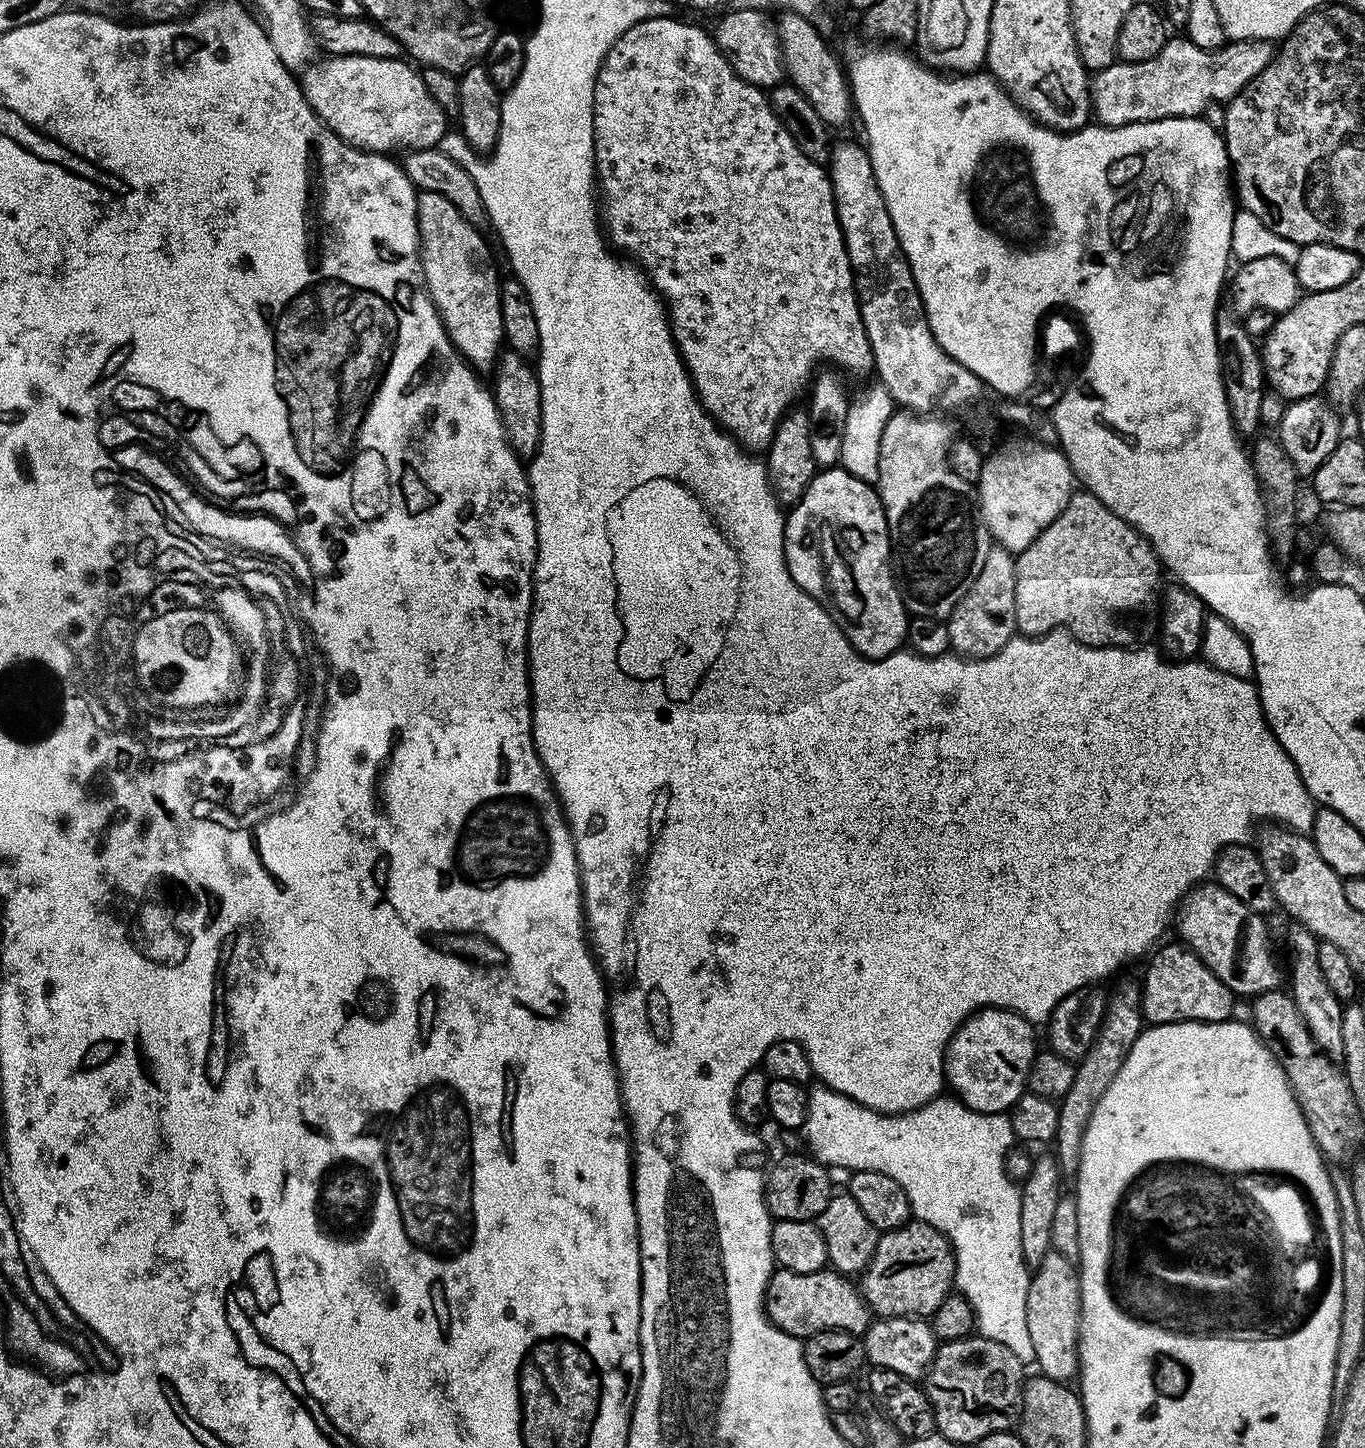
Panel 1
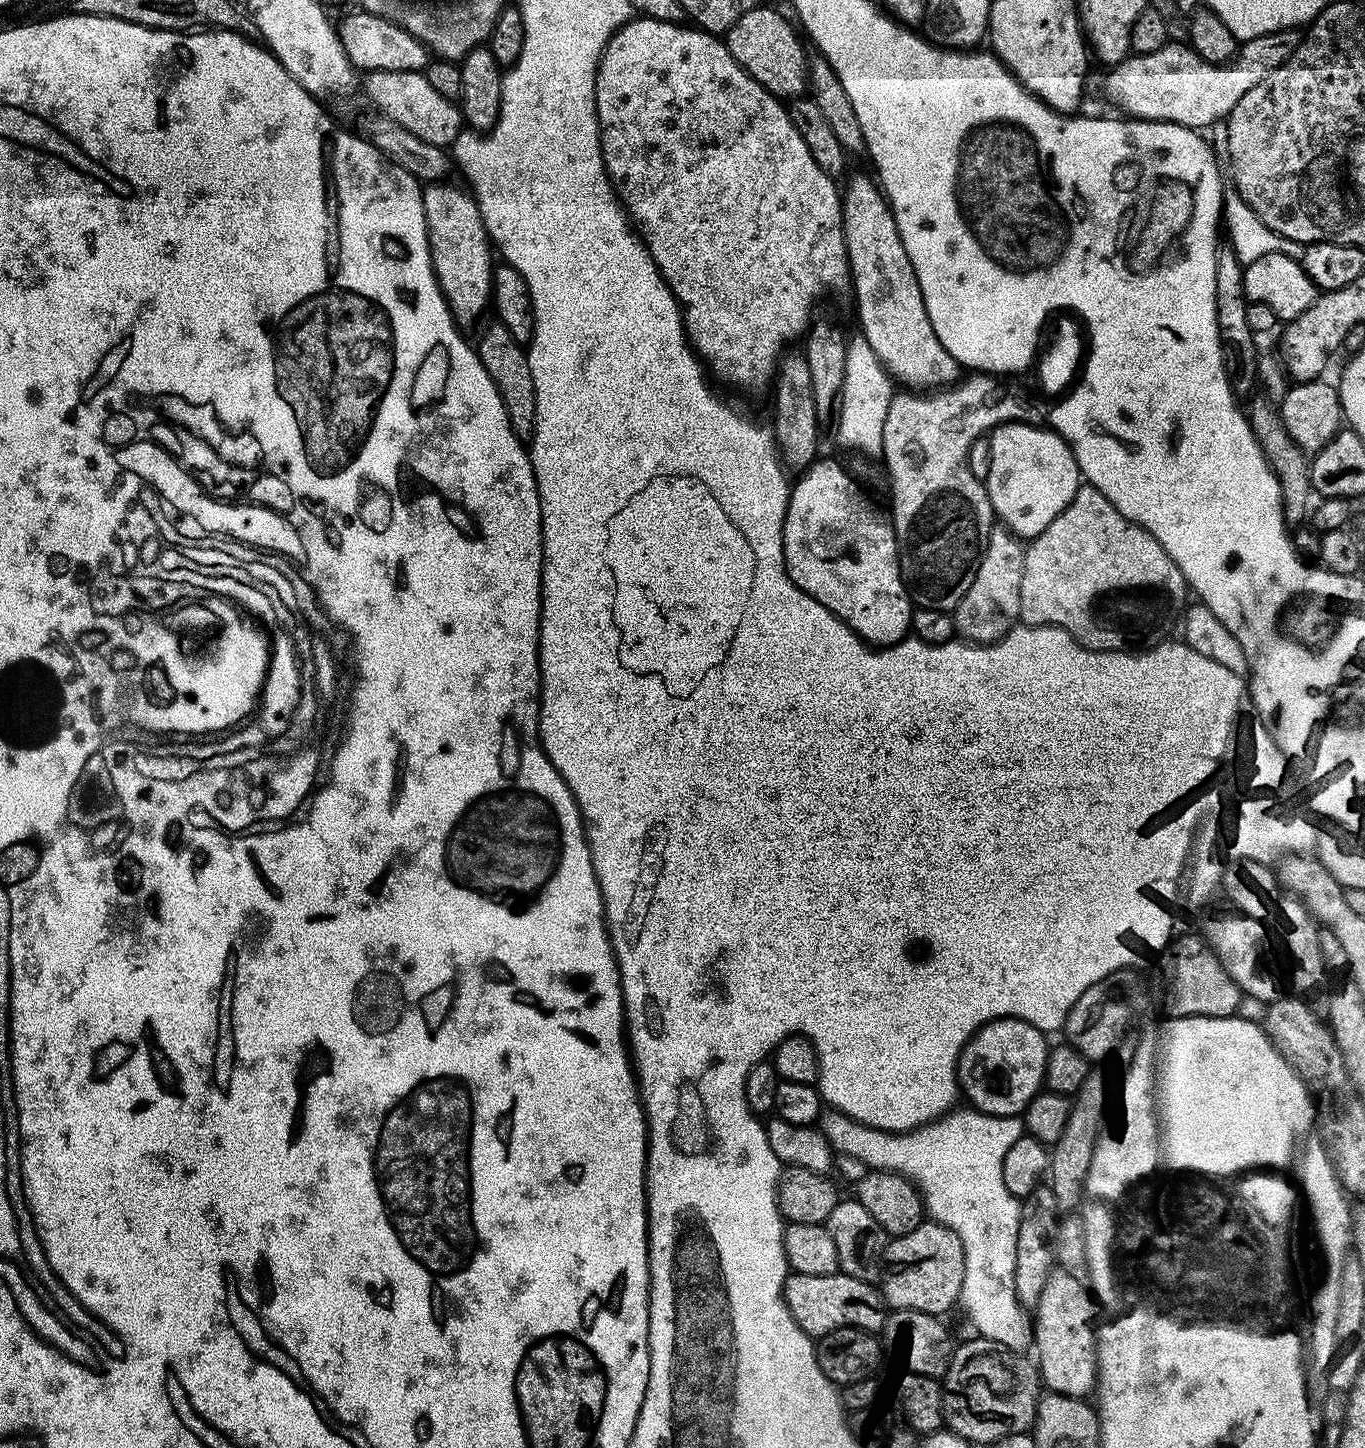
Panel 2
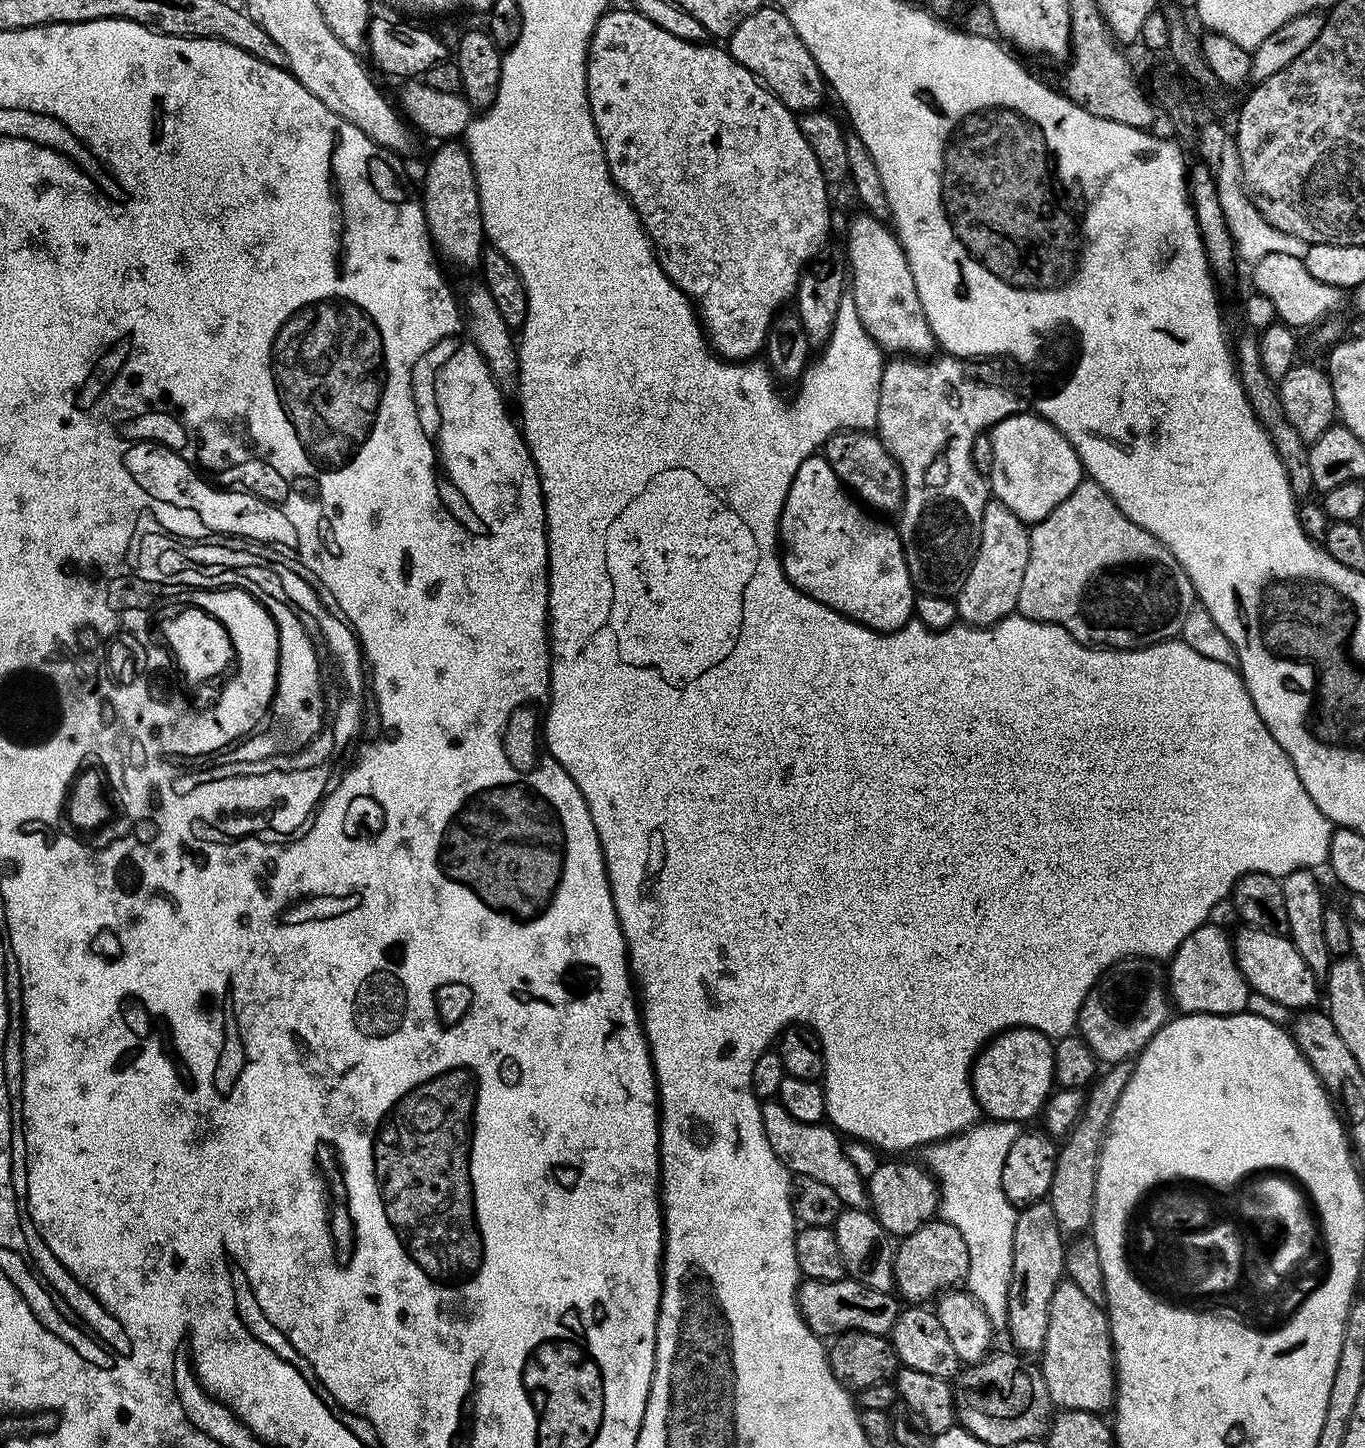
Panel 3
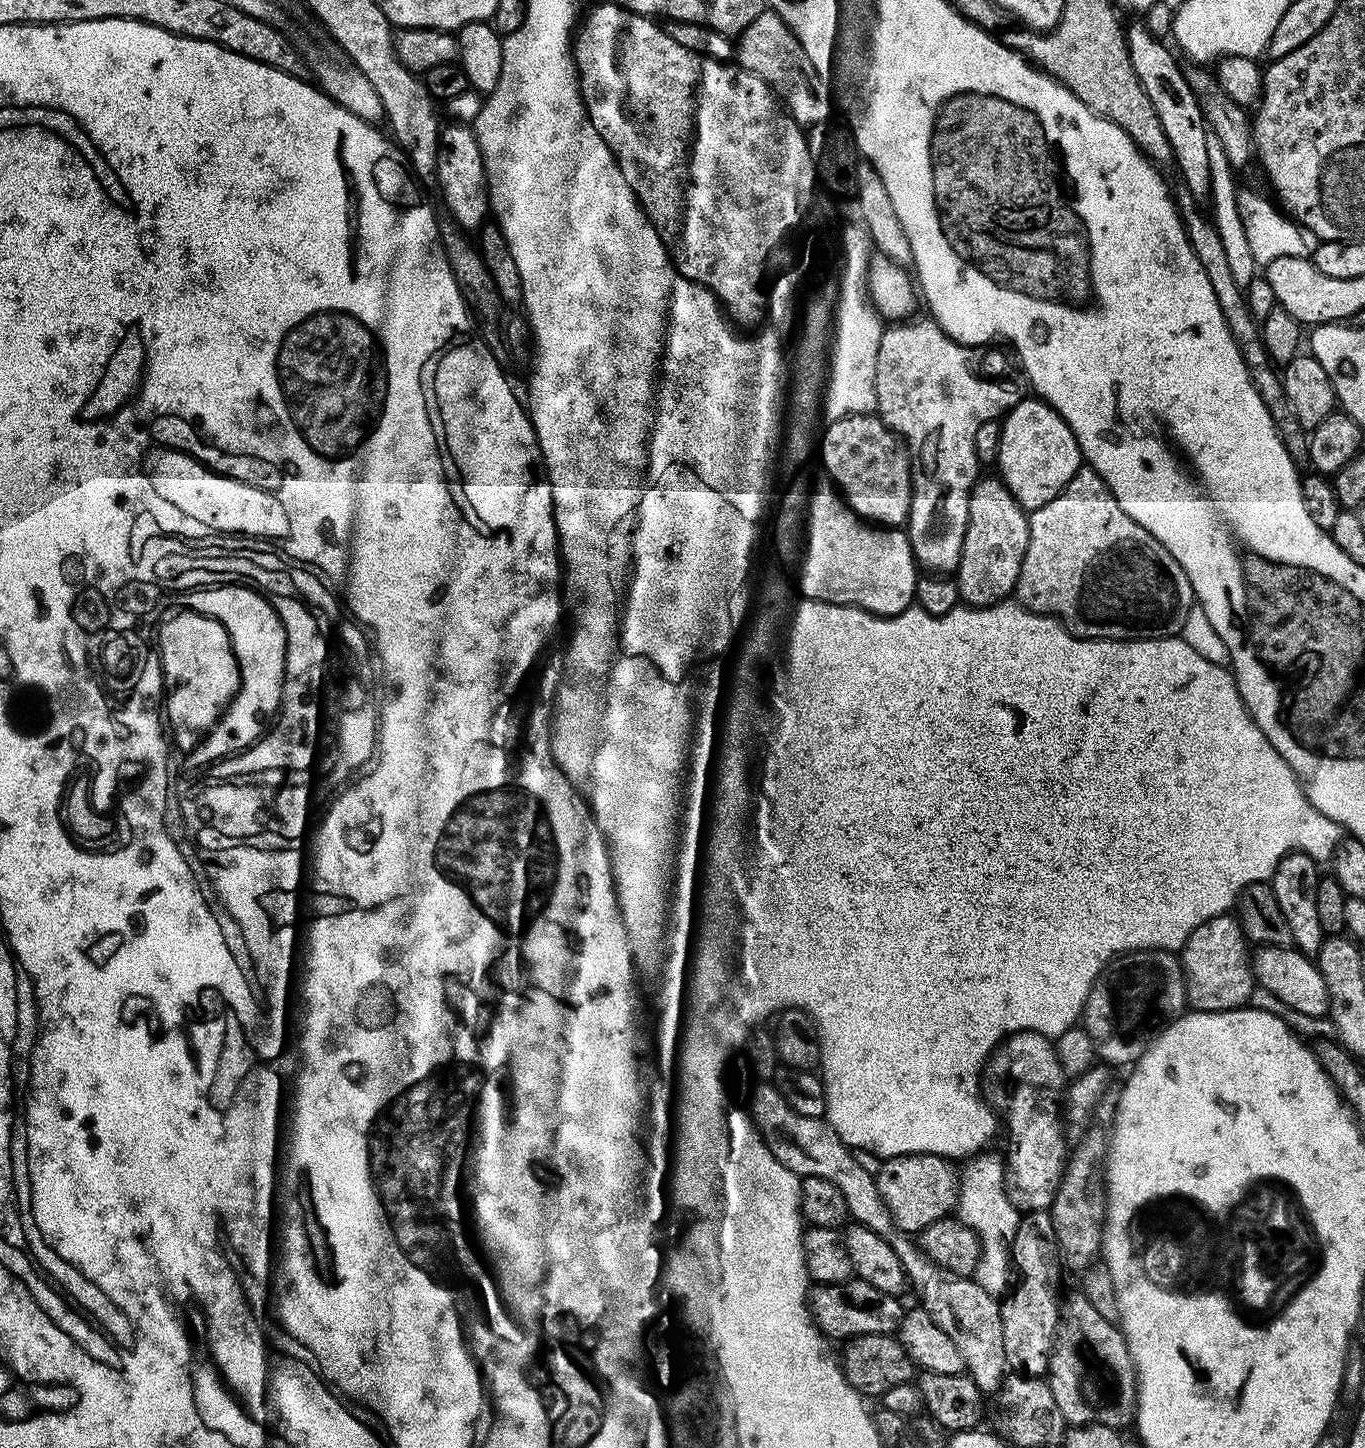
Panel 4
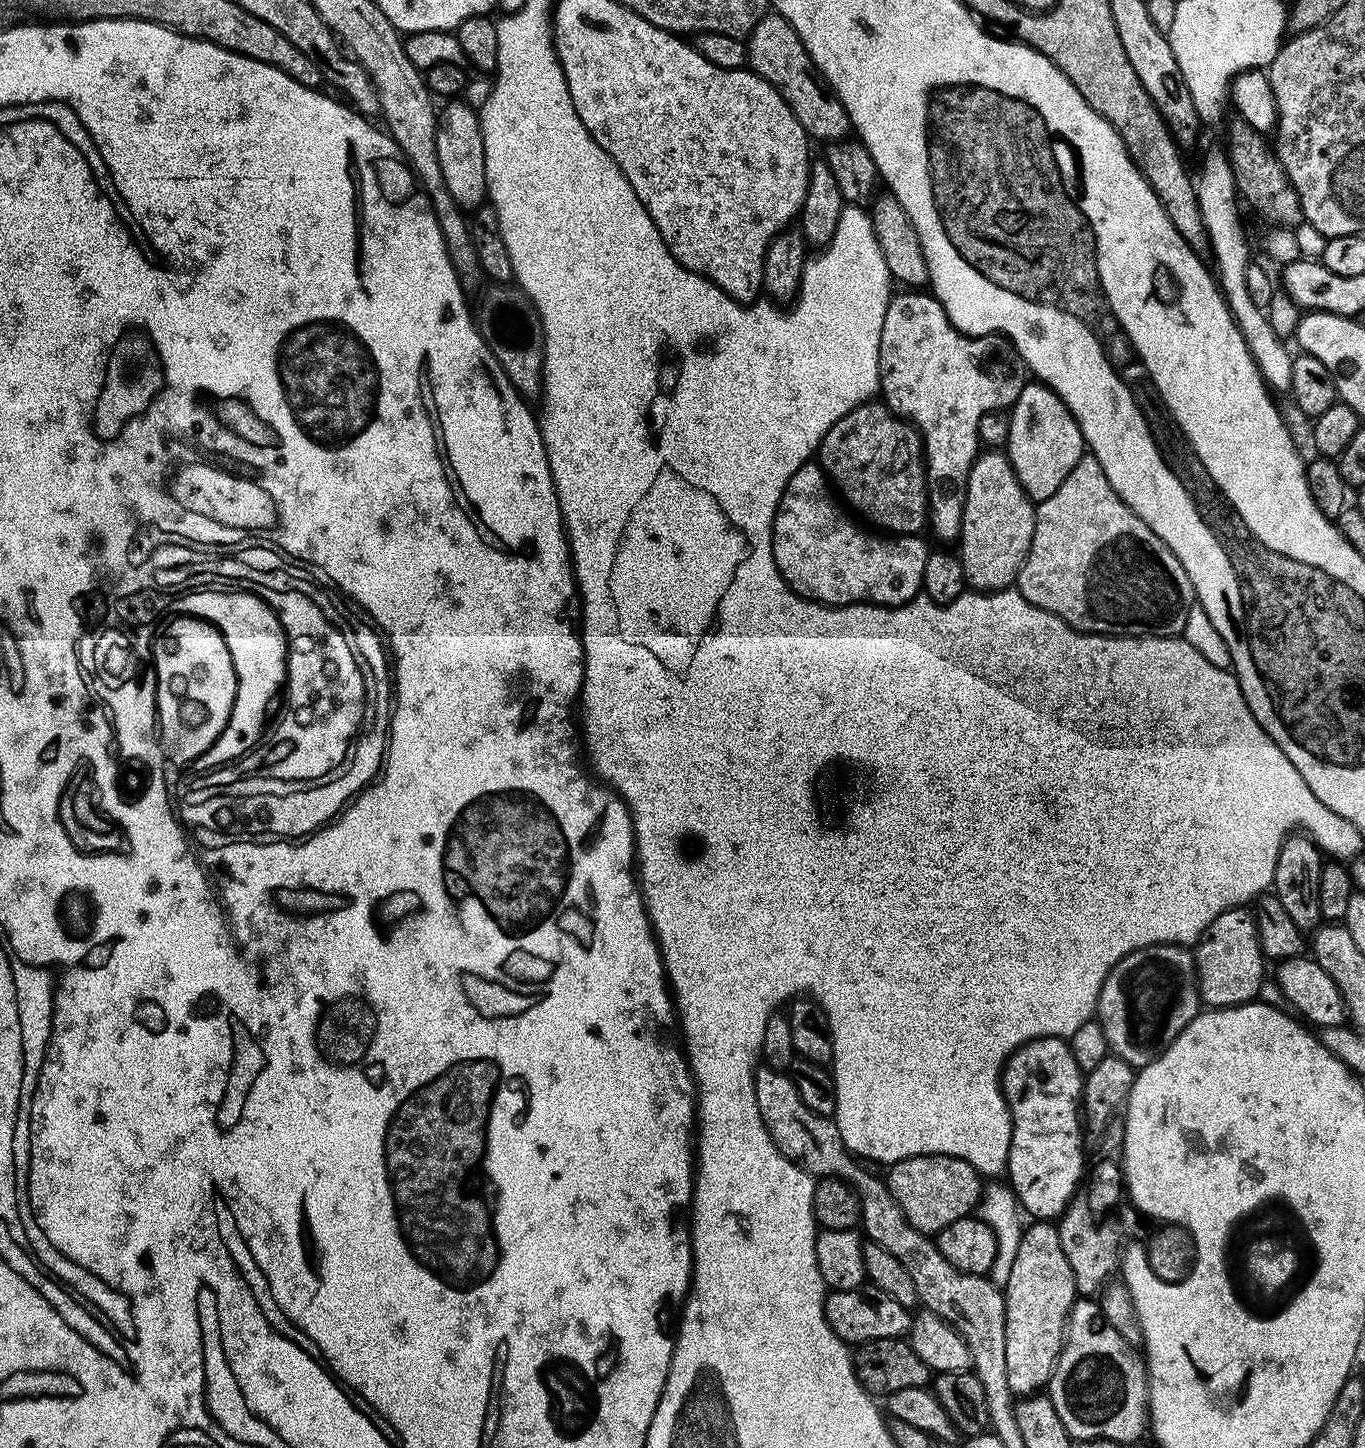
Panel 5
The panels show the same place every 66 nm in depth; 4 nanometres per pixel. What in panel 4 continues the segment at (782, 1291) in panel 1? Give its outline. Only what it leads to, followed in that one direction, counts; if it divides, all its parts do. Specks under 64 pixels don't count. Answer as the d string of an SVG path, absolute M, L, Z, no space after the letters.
M853 1278L845 1284L816 1284L810 1292L810 1307L812 1318L820 1331L833 1341L844 1342L853 1336L862 1334L896 1334L899 1333L900 1323L906 1311L905 1305L900 1305L901 1301L890 1294L882 1294L874 1286L870 1286L865 1280Z

